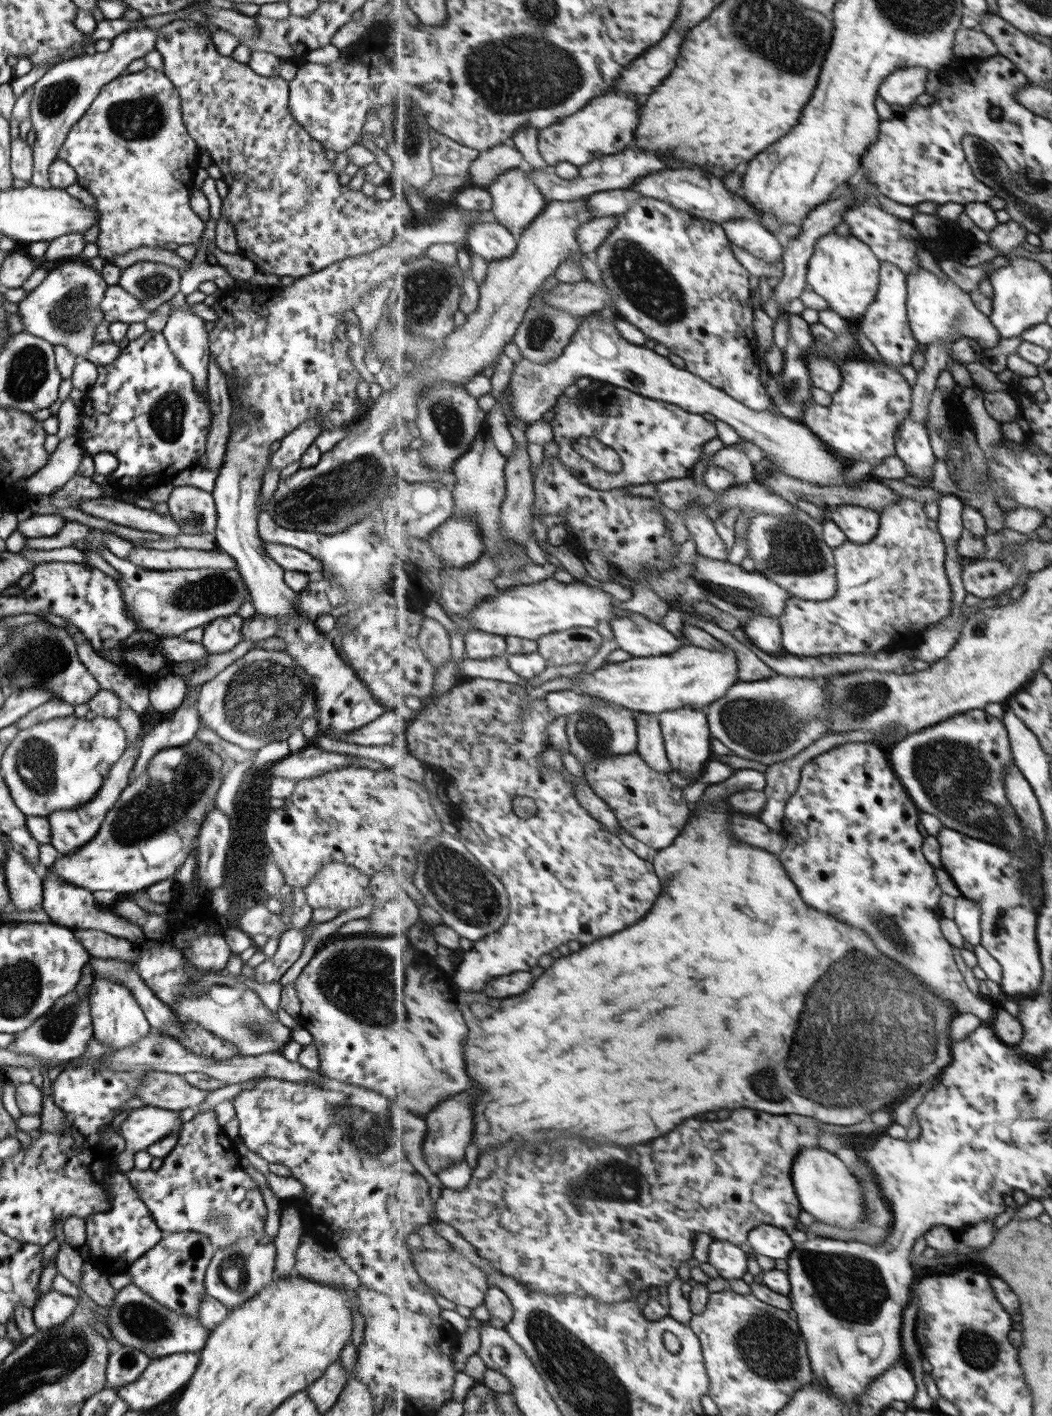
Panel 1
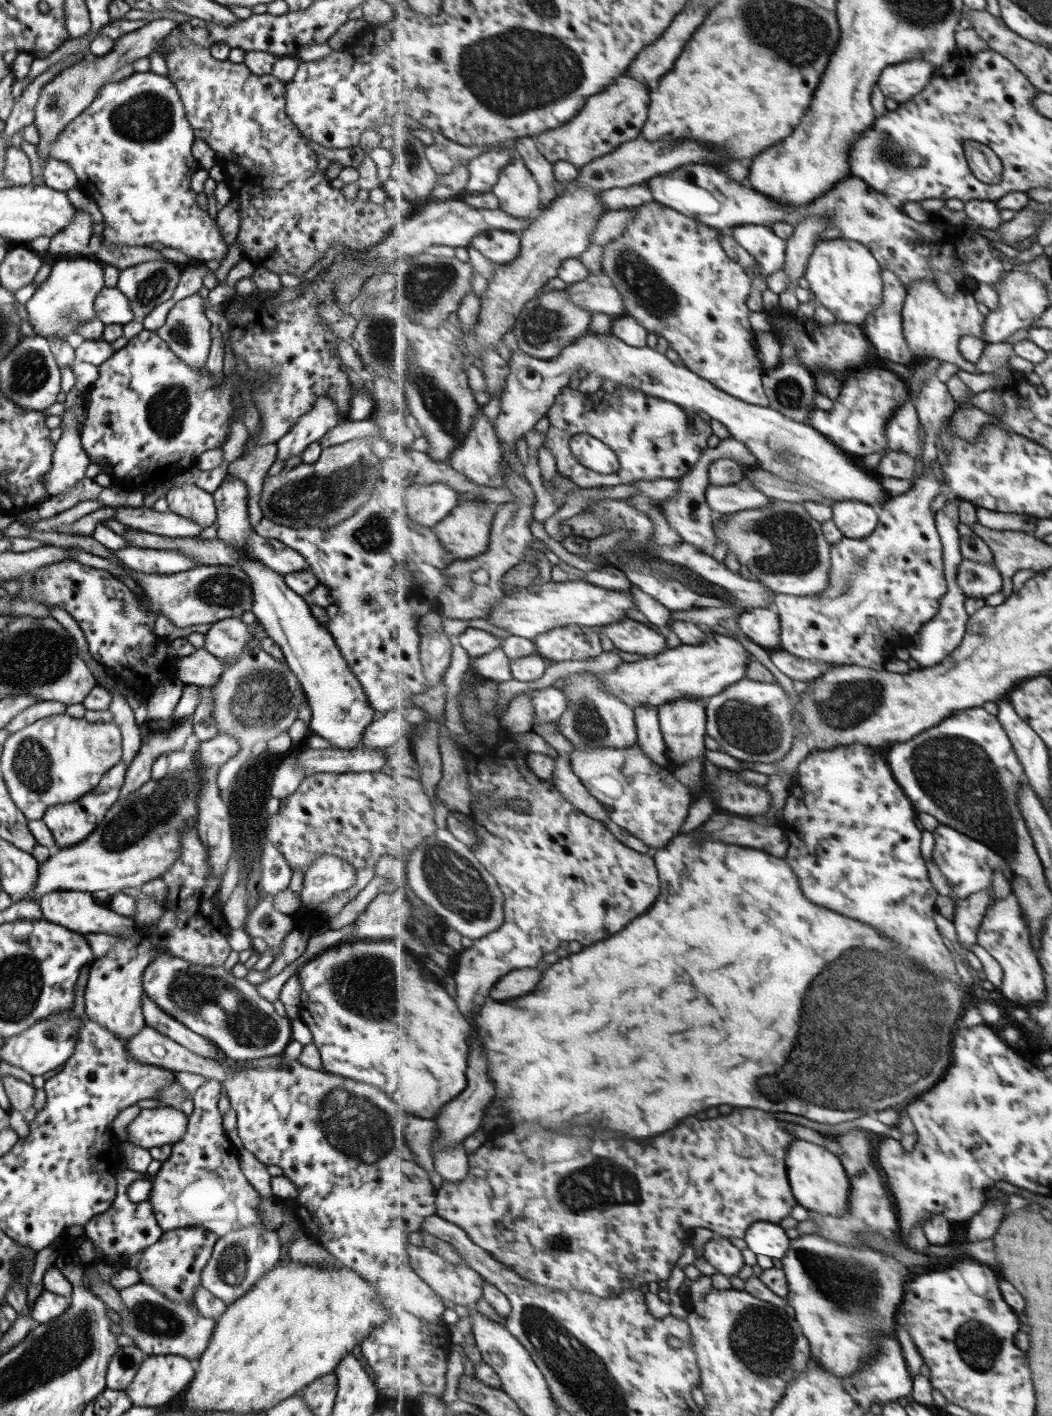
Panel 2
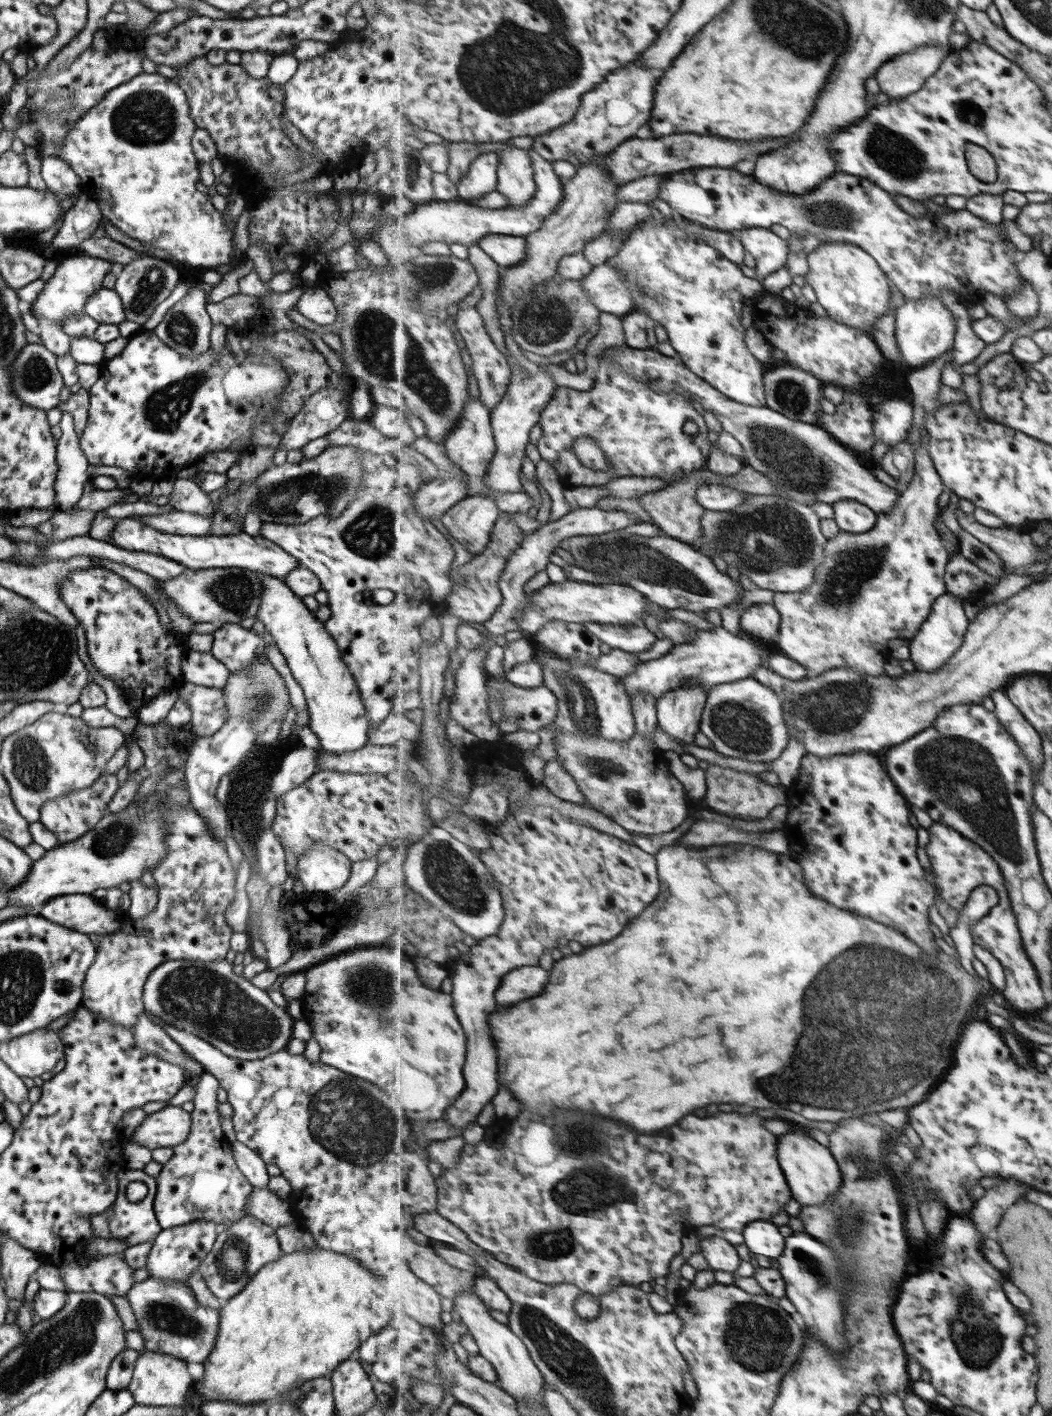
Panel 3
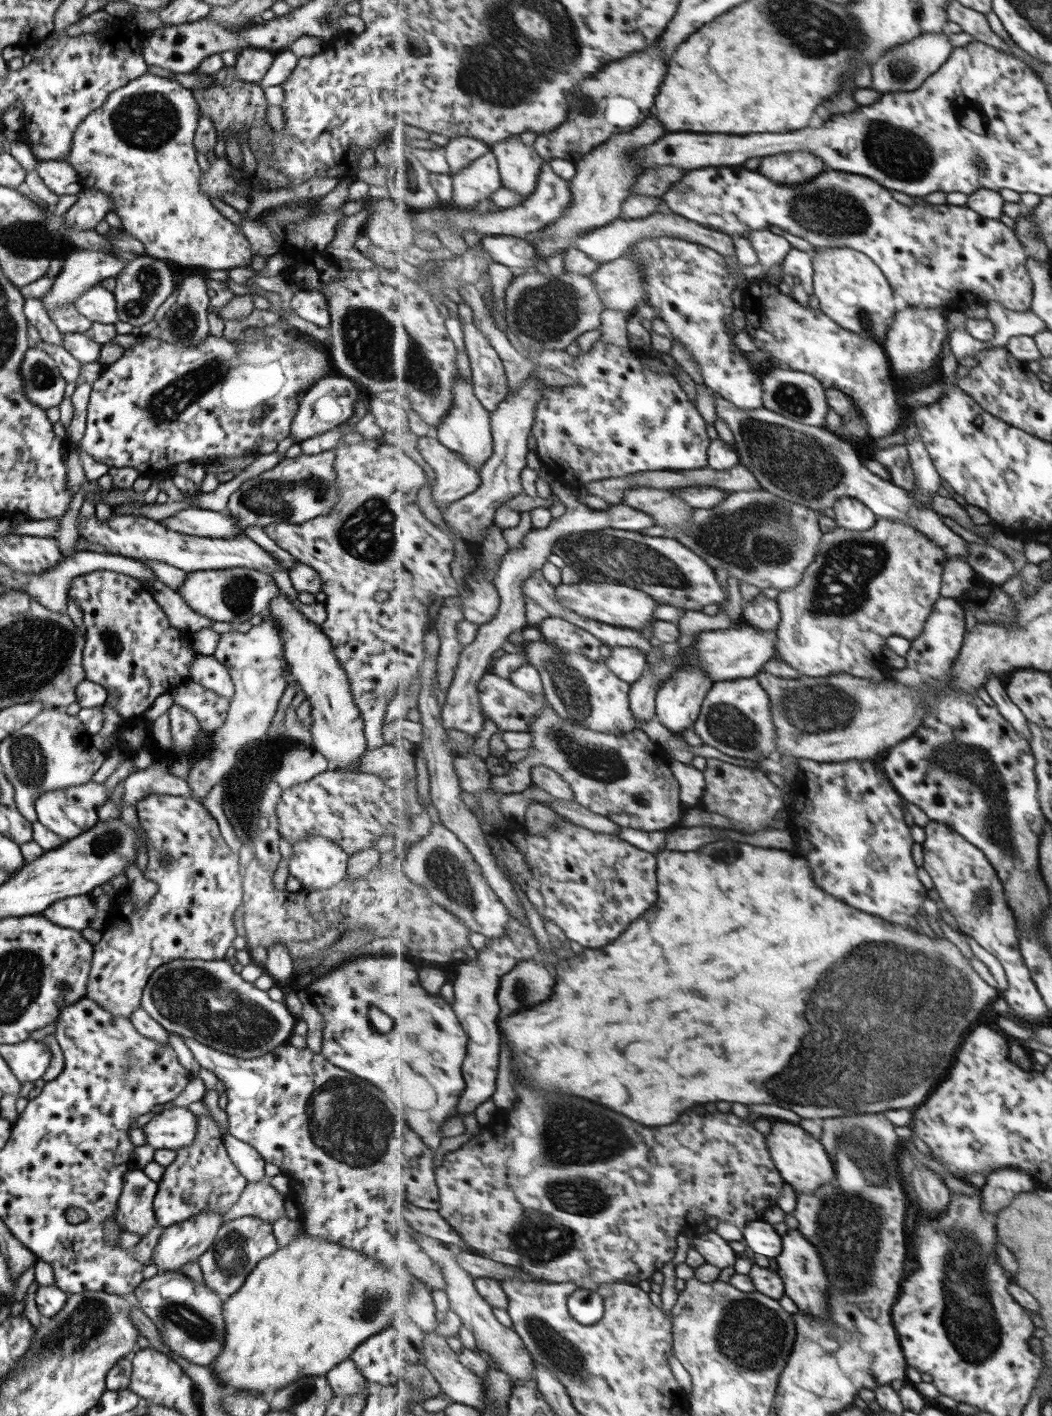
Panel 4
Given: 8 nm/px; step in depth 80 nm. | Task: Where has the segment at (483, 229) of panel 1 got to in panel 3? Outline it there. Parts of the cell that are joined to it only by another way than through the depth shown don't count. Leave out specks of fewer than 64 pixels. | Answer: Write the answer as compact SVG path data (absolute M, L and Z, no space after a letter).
M488 234L477 243L497 264L504 268L517 266L527 256L525 237Z

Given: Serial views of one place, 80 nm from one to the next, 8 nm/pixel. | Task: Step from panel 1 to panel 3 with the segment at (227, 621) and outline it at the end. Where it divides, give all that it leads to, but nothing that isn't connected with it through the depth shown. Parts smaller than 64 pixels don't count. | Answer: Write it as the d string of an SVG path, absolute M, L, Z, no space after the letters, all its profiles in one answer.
M222 623L212 633L210 654L231 674L241 674L254 656L265 657L264 648L272 643L265 632L263 637L243 628L239 623Z

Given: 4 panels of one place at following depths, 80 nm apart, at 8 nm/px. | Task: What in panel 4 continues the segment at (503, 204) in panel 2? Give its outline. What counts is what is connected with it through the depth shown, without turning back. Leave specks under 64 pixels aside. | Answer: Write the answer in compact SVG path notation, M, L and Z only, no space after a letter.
M519 135L492 145L498 158L502 187L515 191L521 197L534 195L544 158L521 142Z

